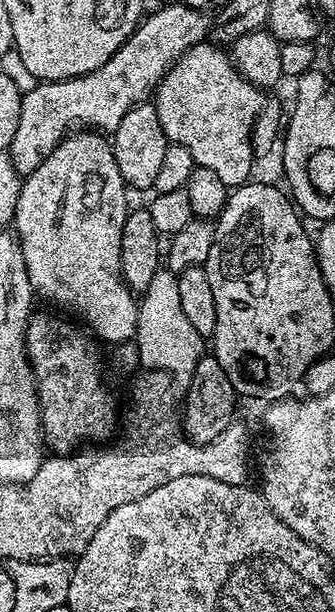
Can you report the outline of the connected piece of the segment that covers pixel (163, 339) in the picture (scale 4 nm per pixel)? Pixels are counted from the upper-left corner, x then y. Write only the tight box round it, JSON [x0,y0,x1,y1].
[137,269,205,380]

